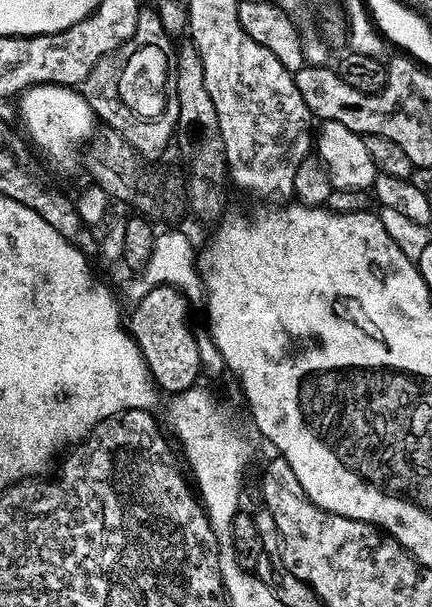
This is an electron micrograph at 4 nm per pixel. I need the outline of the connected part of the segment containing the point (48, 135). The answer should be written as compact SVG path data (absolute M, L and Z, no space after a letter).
M31 86L19 95L20 122L24 125L24 134L37 146L60 170L72 170L82 158L82 147L91 139L98 126L98 119L92 113L90 104L79 89L70 86Z

